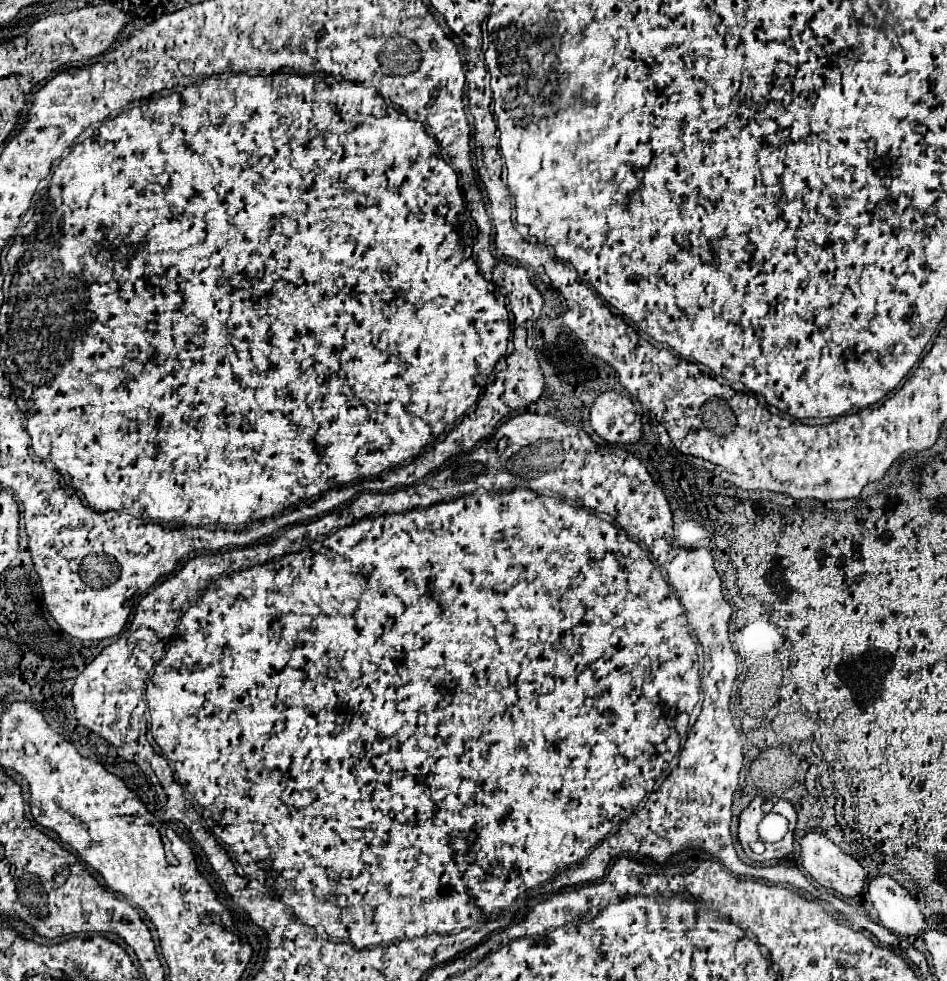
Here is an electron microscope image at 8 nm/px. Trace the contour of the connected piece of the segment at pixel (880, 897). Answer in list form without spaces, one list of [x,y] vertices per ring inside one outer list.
[[[890,876],[872,878],[868,882],[868,898],[878,912],[880,924],[890,932],[910,938],[928,928],[918,902]]]

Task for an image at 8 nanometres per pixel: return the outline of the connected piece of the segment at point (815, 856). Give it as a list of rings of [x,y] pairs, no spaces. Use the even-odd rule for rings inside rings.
[[[808,832],[802,842],[800,842],[800,856],[802,856],[802,866],[804,870],[824,888],[830,888],[842,896],[858,896],[860,890],[864,888],[864,868],[858,864],[856,858],[848,856],[842,852],[832,840],[818,832]]]

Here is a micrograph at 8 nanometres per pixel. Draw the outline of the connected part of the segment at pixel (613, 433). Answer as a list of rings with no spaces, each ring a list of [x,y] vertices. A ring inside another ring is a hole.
[[[616,390],[602,392],[602,394],[594,400],[594,404],[592,404],[592,408],[590,408],[590,424],[592,424],[594,432],[596,432],[602,440],[606,440],[606,442],[610,442],[610,444],[632,444],[632,442],[638,442],[638,440],[640,440],[640,434],[642,434],[640,420],[634,420],[634,422],[630,422],[630,424],[624,422],[624,414],[626,414],[630,408],[634,408],[634,406],[632,406],[632,400],[630,400],[628,396],[616,392]]]

